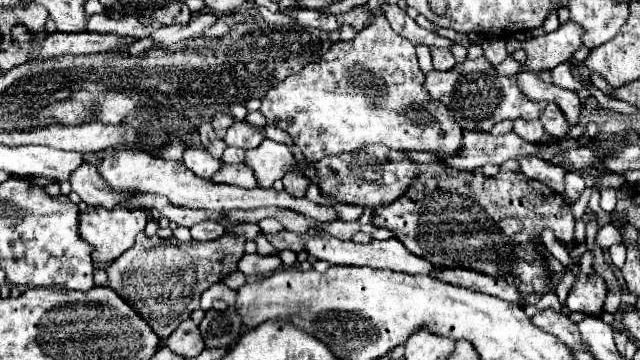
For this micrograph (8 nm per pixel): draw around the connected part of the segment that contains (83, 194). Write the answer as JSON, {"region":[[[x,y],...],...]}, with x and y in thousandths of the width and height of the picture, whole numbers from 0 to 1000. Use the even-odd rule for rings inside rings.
{"region":[[[128,450],[109,494],[106,494],[113,528],[138,567],[138,572],[163,572],[163,578],[178,578],[181,567],[194,561],[203,550],[203,539],[181,539],[175,522],[153,489],[150,461],[141,450]]]}

